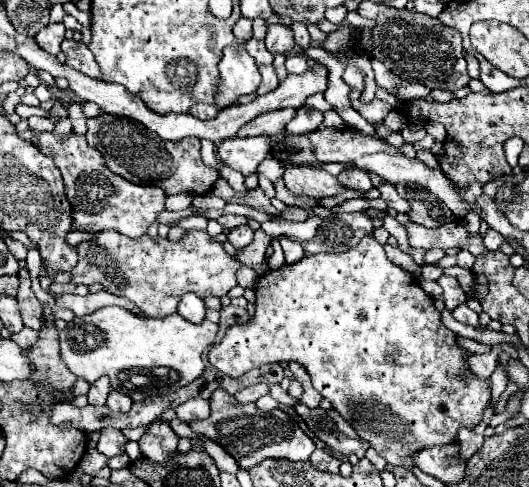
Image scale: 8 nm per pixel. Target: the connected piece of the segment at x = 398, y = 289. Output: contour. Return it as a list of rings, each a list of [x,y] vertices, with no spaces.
[[[364,236],[364,240],[360,240],[360,244],[356,248],[350,248],[346,252],[340,254],[314,254],[314,256],[306,256],[296,264],[284,264],[278,270],[270,270],[264,276],[260,276],[256,280],[256,312],[252,316],[250,322],[246,322],[244,326],[232,326],[226,336],[222,338],[222,342],[214,344],[208,358],[212,362],[212,366],[220,368],[220,372],[232,376],[232,378],[240,378],[242,374],[246,374],[252,368],[258,368],[262,364],[268,362],[282,362],[282,360],[296,360],[300,362],[310,378],[312,378],[312,386],[332,402],[332,408],[336,408],[358,432],[358,436],[366,442],[370,442],[372,448],[378,450],[378,454],[382,458],[386,458],[388,464],[392,466],[404,466],[410,468],[412,466],[412,458],[410,454],[414,454],[420,448],[426,446],[434,446],[434,444],[450,444],[454,442],[458,428],[460,426],[468,426],[474,428],[480,420],[482,420],[482,412],[490,400],[490,386],[488,380],[474,376],[466,364],[464,364],[464,356],[466,352],[462,348],[456,346],[456,334],[450,332],[442,322],[440,322],[440,312],[434,308],[432,298],[420,288],[418,280],[412,278],[410,272],[404,272],[400,266],[396,266],[394,262],[388,260],[382,244],[378,244],[374,240],[374,236]]]

